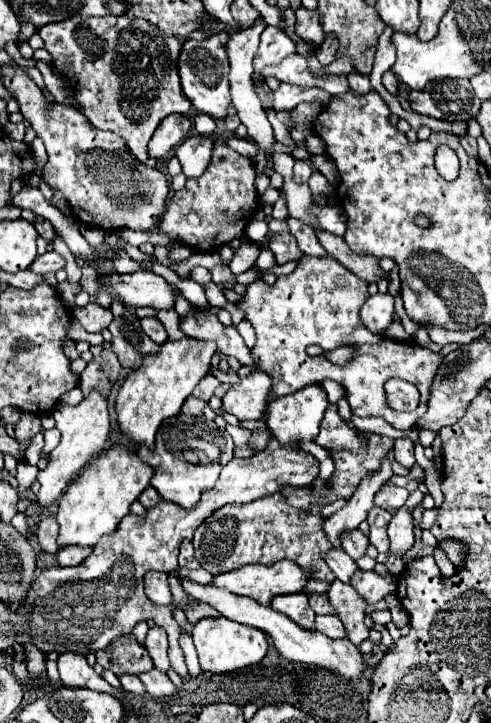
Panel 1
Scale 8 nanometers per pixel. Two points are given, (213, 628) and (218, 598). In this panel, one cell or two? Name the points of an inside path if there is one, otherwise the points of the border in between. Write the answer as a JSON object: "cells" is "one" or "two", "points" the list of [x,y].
{"cells":"two","points":[[222,617],[245,626],[248,625],[248,627],[255,627],[267,634],[267,636]]}

